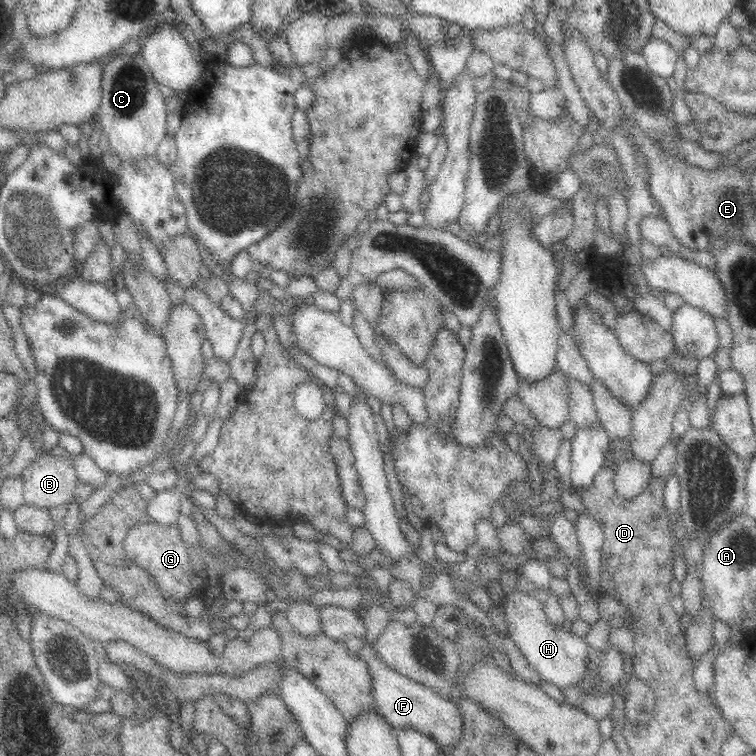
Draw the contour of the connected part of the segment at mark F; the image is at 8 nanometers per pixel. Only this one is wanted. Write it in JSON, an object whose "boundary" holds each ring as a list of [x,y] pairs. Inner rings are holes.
{"boundary":[[[364,637],[360,638],[360,642],[360,650],[354,654],[369,668],[372,698],[374,698],[376,709],[380,711],[380,715],[394,730],[410,728],[436,738],[441,743],[441,751],[446,746],[452,746],[454,740],[460,736],[460,717],[458,717],[456,702],[446,701],[438,695],[434,695],[428,687],[400,675],[398,671],[390,668],[378,657],[374,643],[370,643]]]}

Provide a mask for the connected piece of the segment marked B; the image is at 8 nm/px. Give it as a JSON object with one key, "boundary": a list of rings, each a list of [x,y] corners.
{"boundary":[[[47,454],[29,462],[20,477],[23,480],[24,503],[48,512],[68,504],[78,482],[75,468],[69,460]]]}

